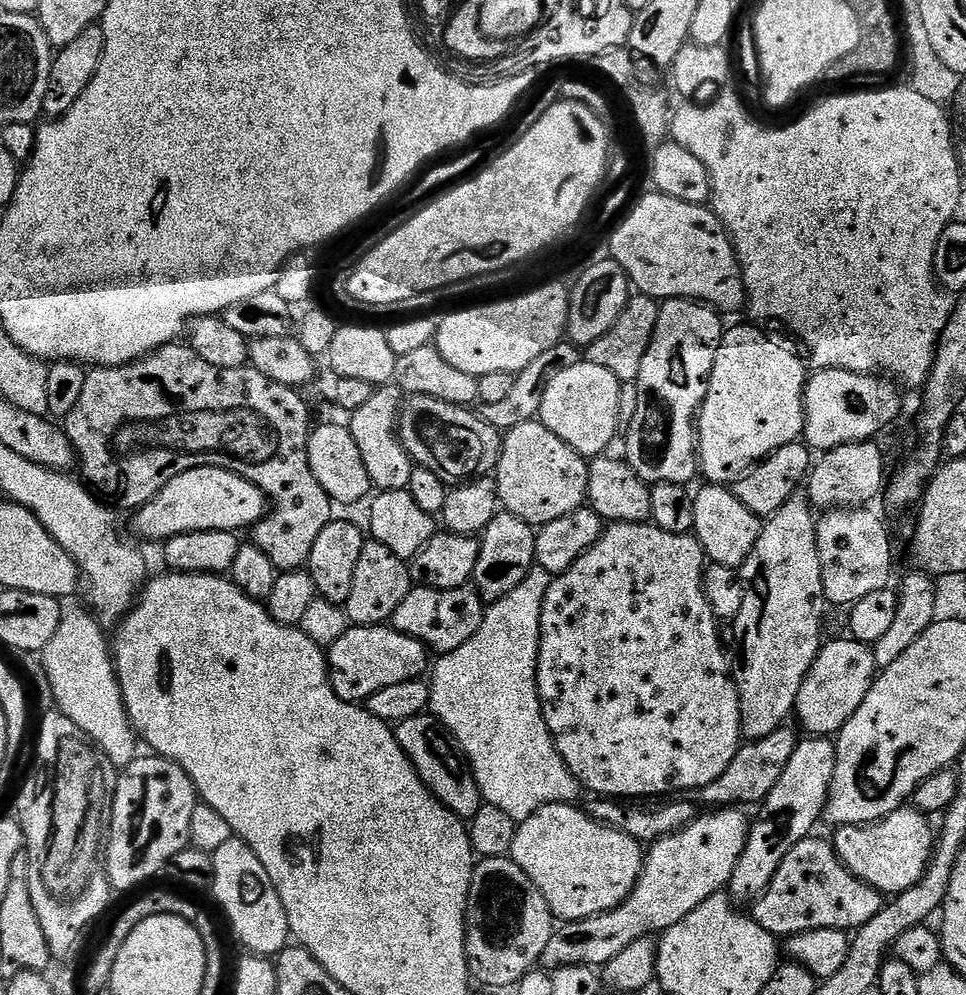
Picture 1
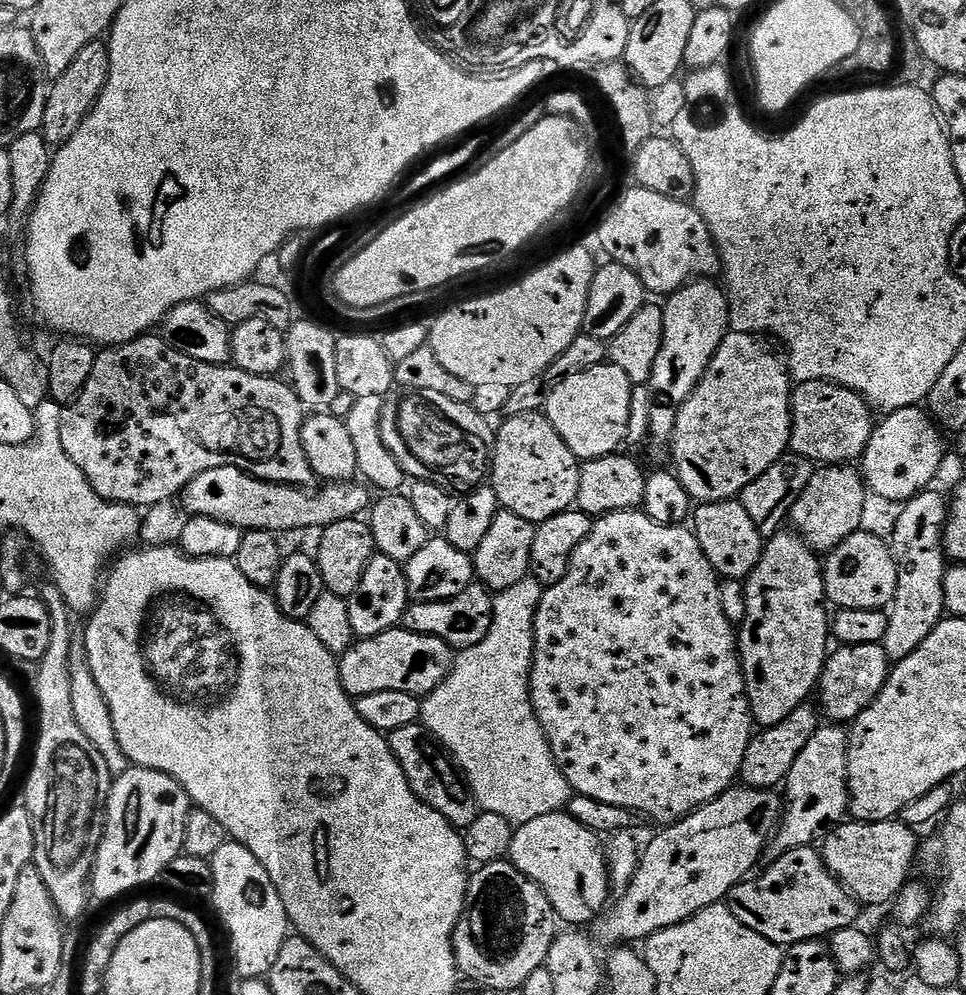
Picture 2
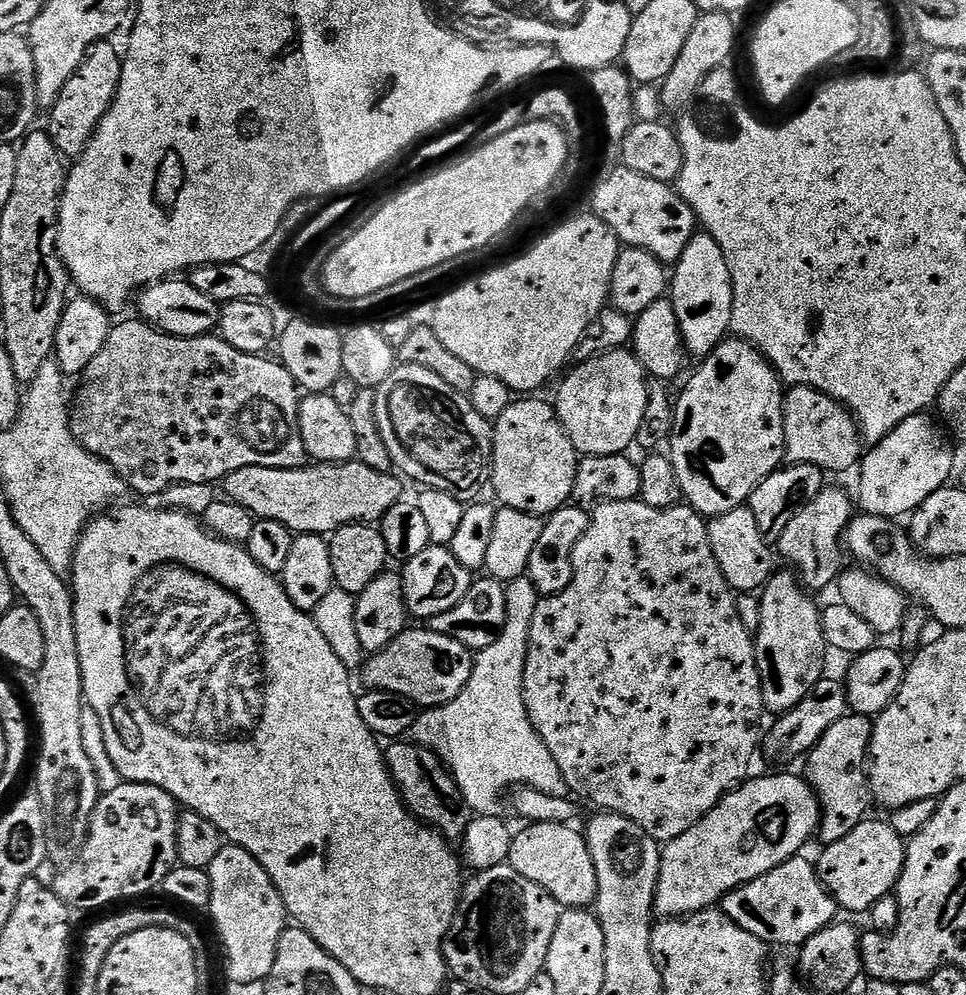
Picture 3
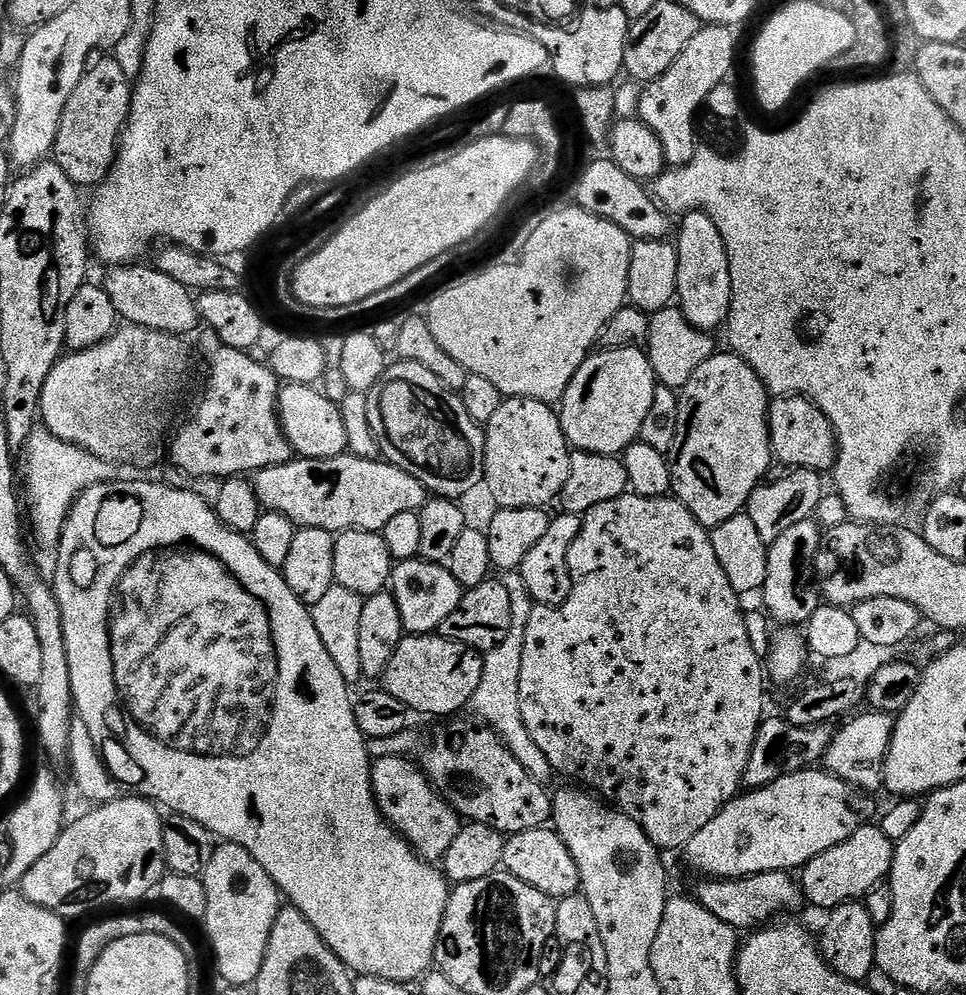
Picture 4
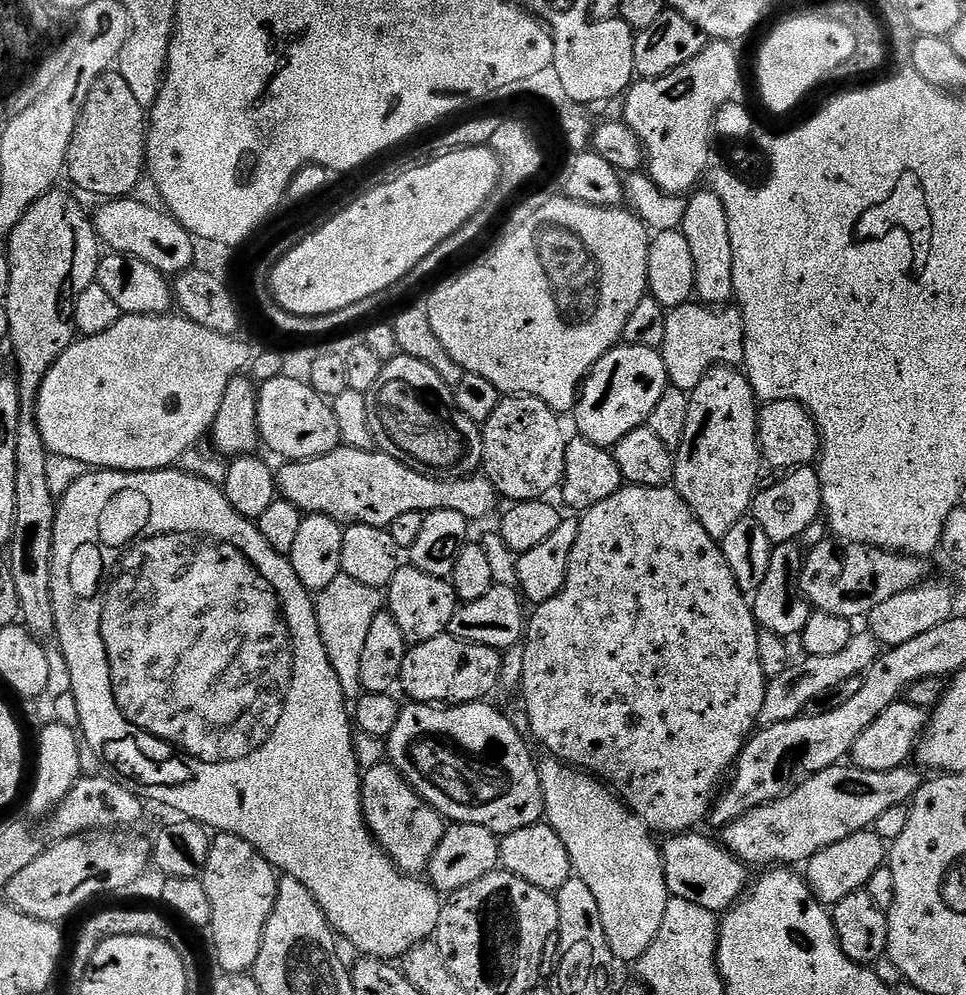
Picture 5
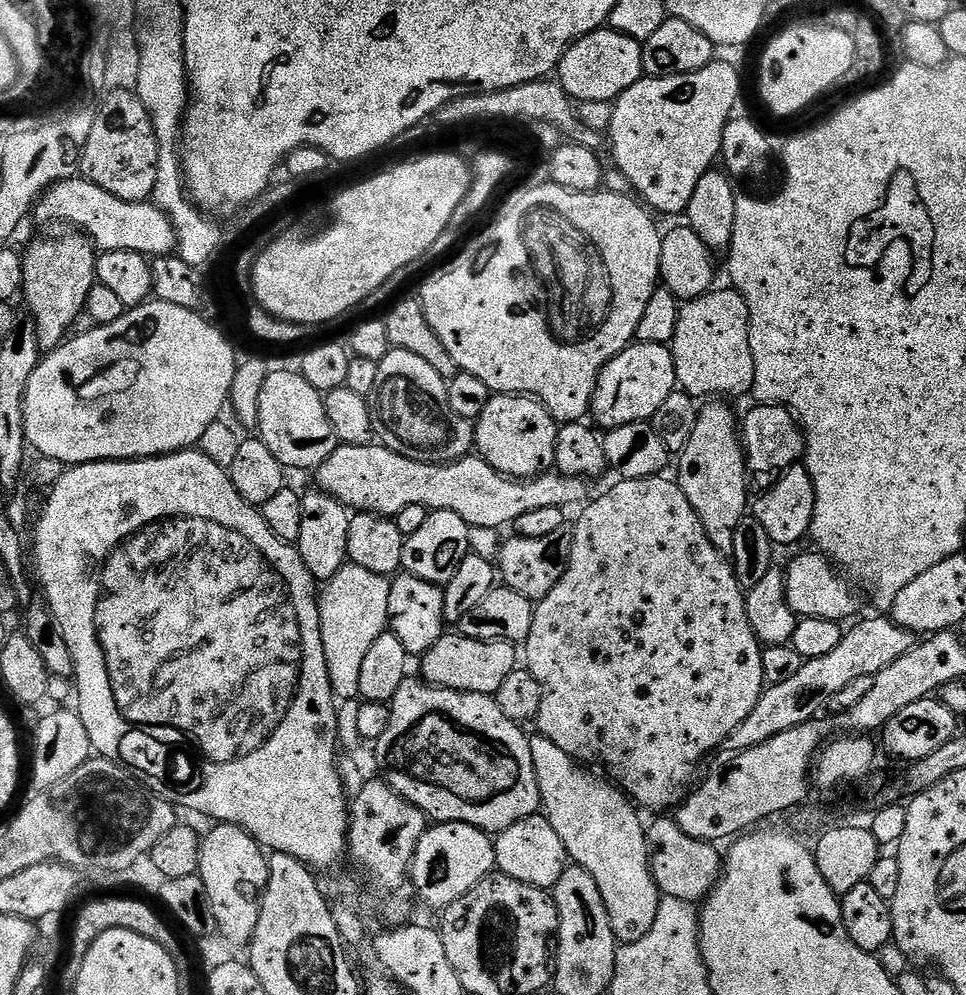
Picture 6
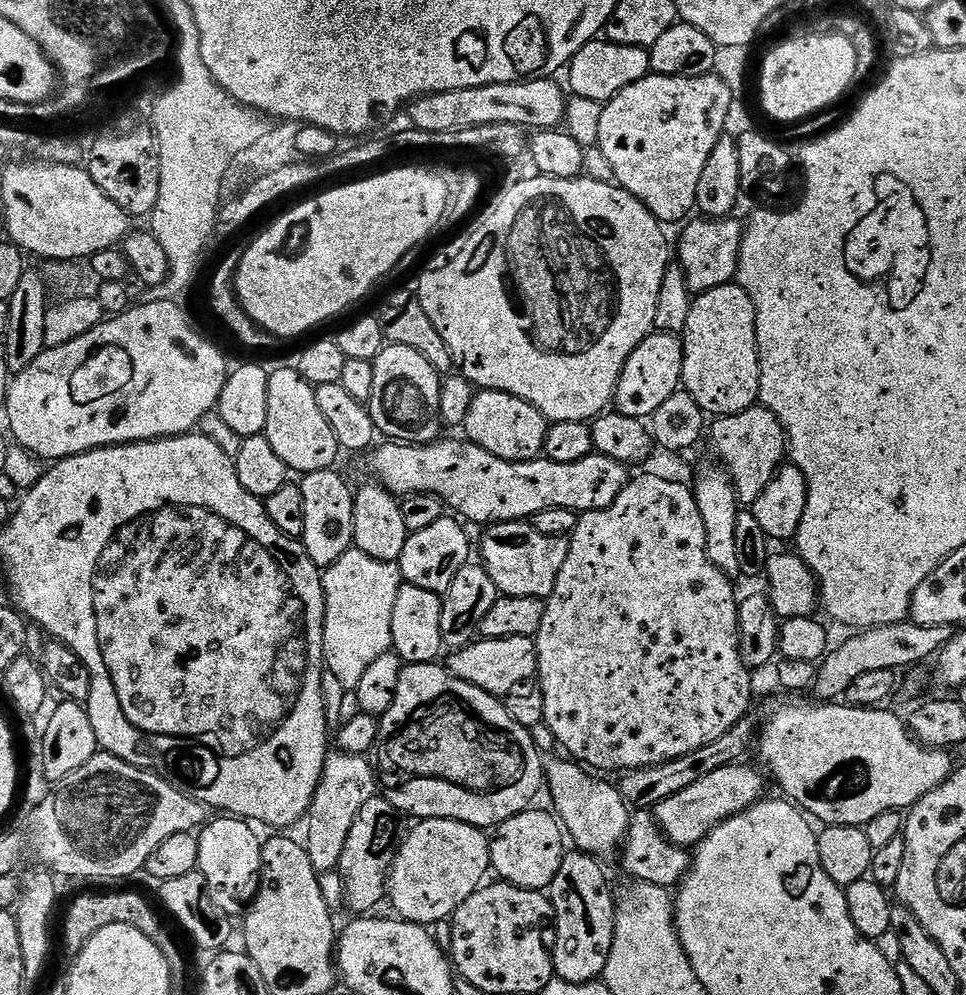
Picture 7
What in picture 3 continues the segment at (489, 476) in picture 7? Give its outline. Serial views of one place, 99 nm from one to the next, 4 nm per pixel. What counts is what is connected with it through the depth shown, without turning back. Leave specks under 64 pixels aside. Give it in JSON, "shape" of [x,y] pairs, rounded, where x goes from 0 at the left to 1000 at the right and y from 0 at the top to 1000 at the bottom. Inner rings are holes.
{"shape":[[[357,464],[354,466],[332,466],[324,465],[322,468],[314,470],[276,470],[275,468],[255,468],[251,472],[242,472],[238,477],[233,478],[230,483],[232,489],[231,497],[235,502],[240,503],[246,509],[251,509],[255,514],[260,515],[266,523],[283,523],[284,525],[292,525],[292,529],[296,529],[304,537],[343,537],[349,535],[352,531],[356,531],[360,527],[383,527],[388,528],[400,517],[400,513],[404,513],[404,509],[415,506],[414,486],[409,482],[411,479],[406,474],[392,474],[391,472],[383,472],[383,468],[372,464]]]}

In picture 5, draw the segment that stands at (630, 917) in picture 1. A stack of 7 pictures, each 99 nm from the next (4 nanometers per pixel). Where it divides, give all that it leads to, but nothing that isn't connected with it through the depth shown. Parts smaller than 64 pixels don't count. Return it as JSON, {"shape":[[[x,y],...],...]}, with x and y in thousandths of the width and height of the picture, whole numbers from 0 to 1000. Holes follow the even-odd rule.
{"shape":[[[869,767],[851,774],[831,784],[813,800],[766,820],[748,833],[748,851],[771,870],[828,870],[843,858],[855,854],[855,850],[863,850],[865,846],[880,842],[880,838],[902,833],[917,814],[931,808],[939,809],[954,787],[951,771],[937,770],[916,776],[893,776],[885,770],[874,771]]]}

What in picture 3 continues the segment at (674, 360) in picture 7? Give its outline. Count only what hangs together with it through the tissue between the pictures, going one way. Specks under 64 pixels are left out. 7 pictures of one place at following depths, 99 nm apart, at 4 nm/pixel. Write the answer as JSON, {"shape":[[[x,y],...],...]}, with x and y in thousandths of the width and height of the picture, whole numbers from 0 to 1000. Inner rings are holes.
{"shape":[[[639,352],[636,354],[622,354],[620,358],[614,358],[612,362],[607,362],[595,367],[597,370],[590,375],[583,384],[576,402],[573,401],[573,409],[576,417],[580,422],[583,431],[586,432],[590,444],[595,448],[600,458],[640,458],[651,453],[650,449],[658,446],[658,437],[660,436],[660,428],[665,428],[665,415],[669,412],[669,400],[671,399],[672,379],[669,377],[667,369],[660,364],[657,354],[653,352]]]}

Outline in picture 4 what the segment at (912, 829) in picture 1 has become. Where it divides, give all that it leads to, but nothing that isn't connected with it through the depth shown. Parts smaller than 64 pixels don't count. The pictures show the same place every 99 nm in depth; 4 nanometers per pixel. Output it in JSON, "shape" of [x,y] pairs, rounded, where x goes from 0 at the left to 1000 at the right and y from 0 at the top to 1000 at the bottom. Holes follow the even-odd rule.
{"shape":[[[891,830],[884,838],[880,838],[880,842],[876,842],[876,846],[859,850],[859,854],[839,862],[839,866],[832,869],[826,880],[831,904],[837,905],[845,913],[853,913],[852,915],[889,906],[901,894],[905,894],[905,890],[920,883],[927,857],[925,845],[917,842],[909,830]]]}

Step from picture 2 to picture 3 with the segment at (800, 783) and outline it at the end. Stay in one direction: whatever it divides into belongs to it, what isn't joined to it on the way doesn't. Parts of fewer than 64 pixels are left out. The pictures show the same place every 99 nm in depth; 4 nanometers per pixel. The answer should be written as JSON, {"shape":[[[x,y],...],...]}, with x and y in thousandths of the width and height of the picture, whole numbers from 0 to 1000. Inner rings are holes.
{"shape":[[[885,718],[873,720],[871,724],[863,726],[863,730],[859,730],[859,734],[855,734],[855,738],[851,738],[851,742],[843,749],[840,756],[835,757],[836,776],[834,775],[834,783],[849,808],[847,844],[850,844],[850,849],[856,850],[867,846],[867,842],[876,842],[876,838],[880,838],[880,834],[884,834],[884,830],[888,830],[900,819],[901,793],[899,791],[899,778],[898,775],[891,773],[895,771],[899,762],[903,729],[904,725],[896,720]]]}

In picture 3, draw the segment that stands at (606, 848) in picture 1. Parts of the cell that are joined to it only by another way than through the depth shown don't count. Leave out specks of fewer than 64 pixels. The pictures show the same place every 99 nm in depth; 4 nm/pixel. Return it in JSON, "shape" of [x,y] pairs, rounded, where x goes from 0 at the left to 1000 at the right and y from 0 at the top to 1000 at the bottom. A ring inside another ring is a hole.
{"shape":[[[547,828],[530,841],[525,867],[540,882],[549,882],[561,894],[565,894],[580,909],[581,914],[612,914],[617,908],[619,882],[615,878],[615,866],[611,862],[608,843],[595,836],[592,828]]]}

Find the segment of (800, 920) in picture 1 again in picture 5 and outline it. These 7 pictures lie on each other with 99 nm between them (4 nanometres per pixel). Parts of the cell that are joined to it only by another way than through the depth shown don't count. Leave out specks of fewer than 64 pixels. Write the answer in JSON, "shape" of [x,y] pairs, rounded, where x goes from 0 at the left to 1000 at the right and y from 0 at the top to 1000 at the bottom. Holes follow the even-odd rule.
{"shape":[[[724,835],[705,836],[690,841],[685,848],[687,877],[693,902],[710,903],[731,915],[748,919],[770,899],[775,891],[775,873],[756,856],[733,840],[724,840]]]}

